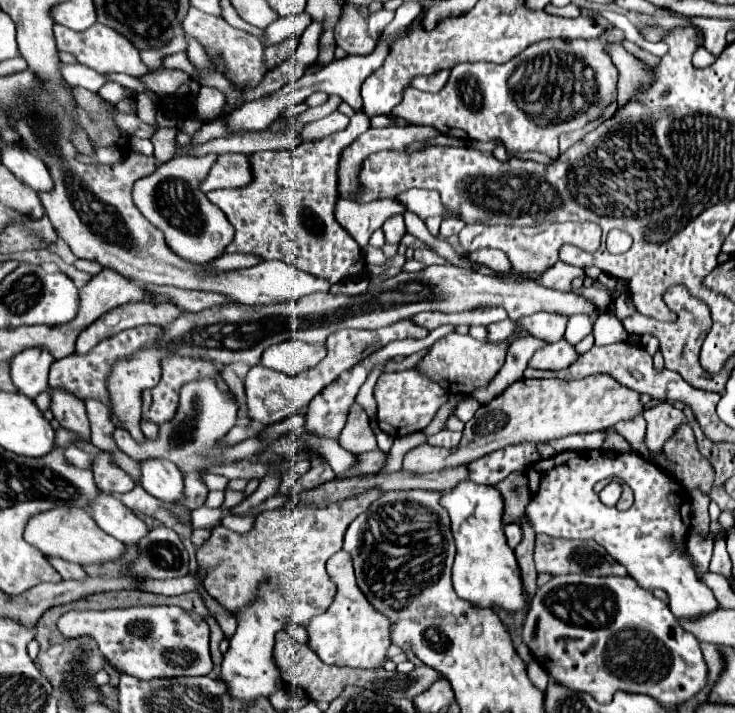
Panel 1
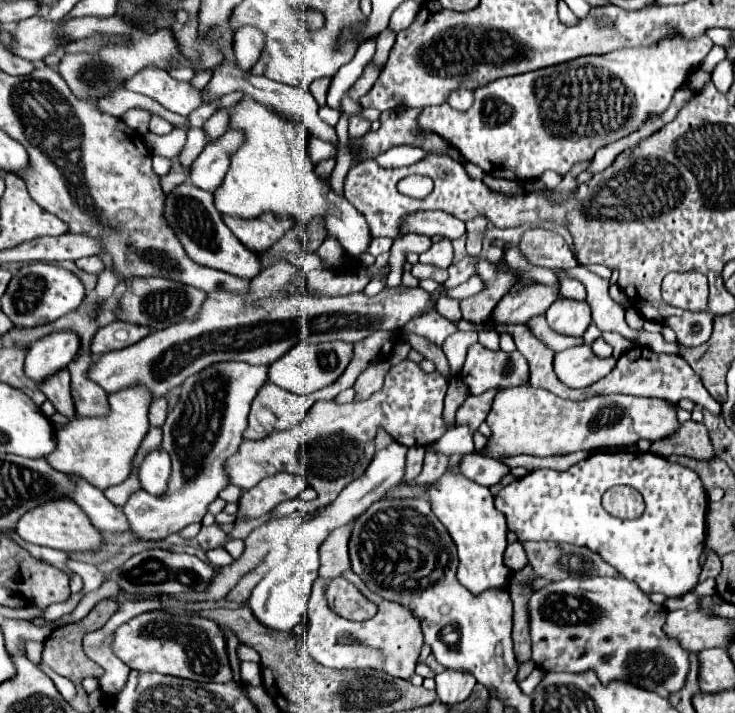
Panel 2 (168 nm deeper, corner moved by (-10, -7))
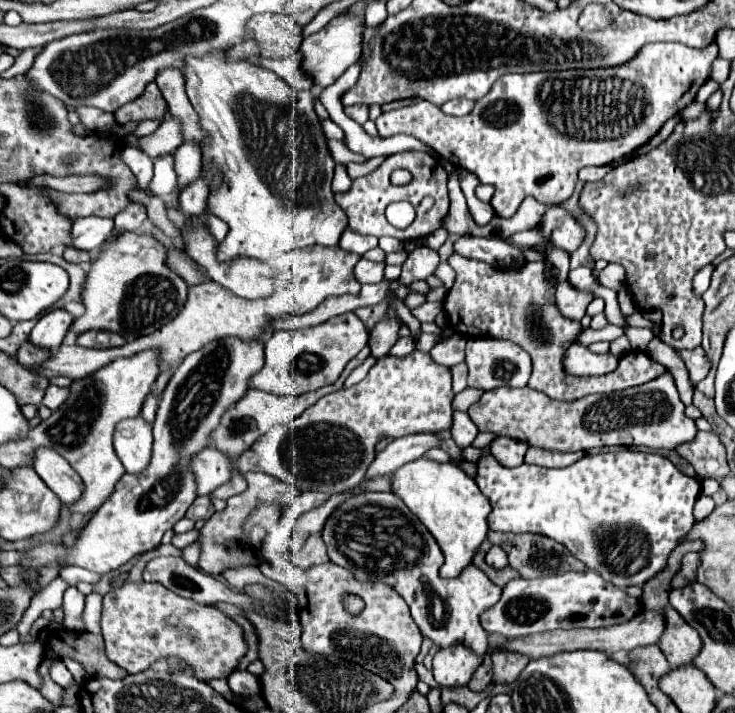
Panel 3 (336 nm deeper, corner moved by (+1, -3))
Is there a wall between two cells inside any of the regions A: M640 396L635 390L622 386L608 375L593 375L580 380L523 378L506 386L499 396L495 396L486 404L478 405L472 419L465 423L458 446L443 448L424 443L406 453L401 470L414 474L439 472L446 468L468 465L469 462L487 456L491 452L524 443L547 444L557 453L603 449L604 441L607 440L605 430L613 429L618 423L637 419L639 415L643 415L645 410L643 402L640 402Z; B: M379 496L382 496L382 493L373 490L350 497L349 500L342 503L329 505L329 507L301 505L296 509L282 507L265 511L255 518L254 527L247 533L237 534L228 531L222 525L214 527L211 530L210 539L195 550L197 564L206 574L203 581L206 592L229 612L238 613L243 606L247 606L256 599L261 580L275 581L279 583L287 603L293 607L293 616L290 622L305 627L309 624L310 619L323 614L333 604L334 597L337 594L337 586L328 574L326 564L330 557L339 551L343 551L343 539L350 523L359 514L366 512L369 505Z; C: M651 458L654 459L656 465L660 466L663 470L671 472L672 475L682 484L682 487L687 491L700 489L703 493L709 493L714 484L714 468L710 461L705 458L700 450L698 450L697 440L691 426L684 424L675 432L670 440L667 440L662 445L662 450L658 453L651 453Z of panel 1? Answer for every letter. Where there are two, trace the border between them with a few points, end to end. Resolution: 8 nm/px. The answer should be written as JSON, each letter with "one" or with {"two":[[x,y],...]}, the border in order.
{"A":{"two":[[604,431],[599,429],[592,432],[570,434],[548,440],[545,443]]},"B":"one","C":"one"}

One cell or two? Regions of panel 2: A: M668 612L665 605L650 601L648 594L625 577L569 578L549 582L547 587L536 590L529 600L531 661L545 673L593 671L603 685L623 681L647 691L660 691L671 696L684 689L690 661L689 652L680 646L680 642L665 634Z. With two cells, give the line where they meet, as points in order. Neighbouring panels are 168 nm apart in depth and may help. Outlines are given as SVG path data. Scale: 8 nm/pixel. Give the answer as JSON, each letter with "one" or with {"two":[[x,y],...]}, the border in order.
{"A":"one"}

